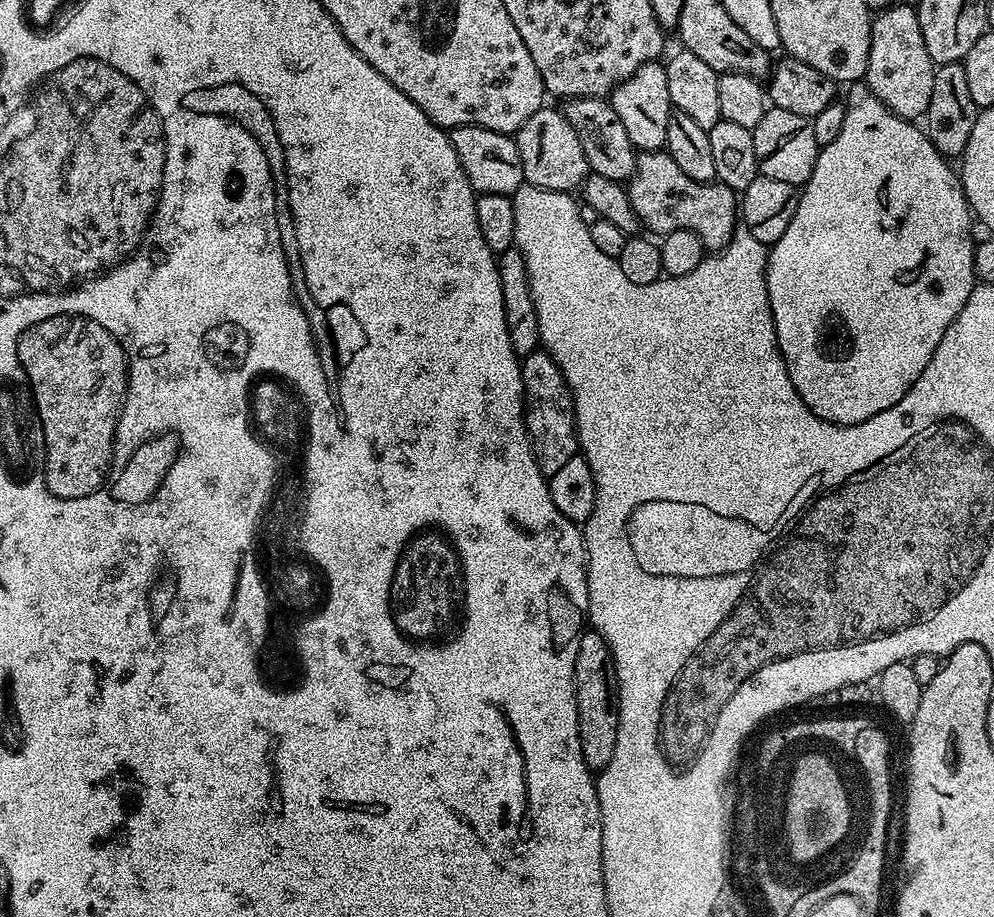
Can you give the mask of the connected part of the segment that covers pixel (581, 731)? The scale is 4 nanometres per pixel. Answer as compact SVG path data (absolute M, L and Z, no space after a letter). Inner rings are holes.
M595 630L580 633L578 642L578 658L574 662L574 682L576 683L576 709L578 710L578 738L582 742L582 758L586 758L586 766L593 773L599 774L606 766L610 766L610 758L614 758L614 746L618 742L618 718L620 705L616 690L616 667L608 649L606 638Z

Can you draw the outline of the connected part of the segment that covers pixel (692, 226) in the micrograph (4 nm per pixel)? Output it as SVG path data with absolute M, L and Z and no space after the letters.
M667 151L640 152L636 170L626 184L628 197L641 225L649 233L663 234L674 230L690 230L702 238L705 249L719 250L727 246L738 227L738 196L719 182L694 182L686 178Z

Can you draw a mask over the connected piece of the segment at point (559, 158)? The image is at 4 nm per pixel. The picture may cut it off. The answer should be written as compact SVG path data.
M545 106L530 114L530 118L526 118L526 122L522 122L520 129L514 133L514 139L518 154L522 154L522 170L527 183L546 190L571 193L588 179L590 169L586 162L586 150L582 150L582 142L578 142L574 126L566 122L559 107Z

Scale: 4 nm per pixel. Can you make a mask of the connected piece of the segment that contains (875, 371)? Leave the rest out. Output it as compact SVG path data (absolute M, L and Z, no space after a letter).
M856 86L852 89L852 104L847 105L838 138L821 147L810 178L799 189L794 218L790 218L786 234L782 234L782 238L771 245L768 253L770 310L790 382L794 382L794 390L798 390L802 402L806 402L806 406L810 406L818 418L831 424L861 424L866 422L866 418L874 418L874 414L882 414L882 410L890 410L890 406L902 402L906 390L918 382L918 374L926 370L926 362L930 362L938 342L942 342L942 334L946 334L950 322L958 318L962 306L966 306L966 298L970 298L978 283L974 270L976 244L972 240L974 217L957 169L948 165L951 163L932 145L923 127L895 116L867 87Z

